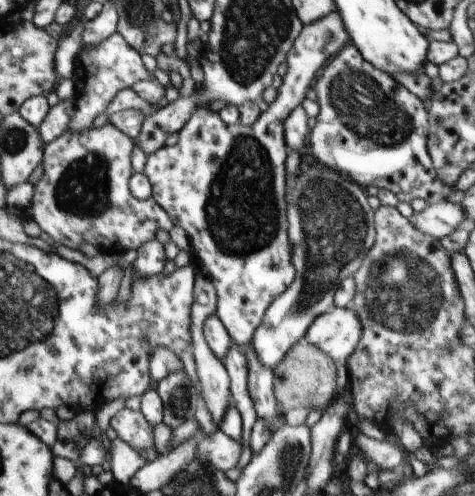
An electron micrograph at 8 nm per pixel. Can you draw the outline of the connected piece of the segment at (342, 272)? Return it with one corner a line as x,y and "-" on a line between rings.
315,164
295,177
295,186
291,191
291,202
287,206
288,239
292,244
292,263
295,267
295,280
285,292
281,293
265,311
261,324
252,336
252,345
259,360
272,369
283,360
287,351
305,336
311,323
324,312
334,307
335,292
342,280
353,277
361,266
376,239
374,210
369,206
367,193
349,177

